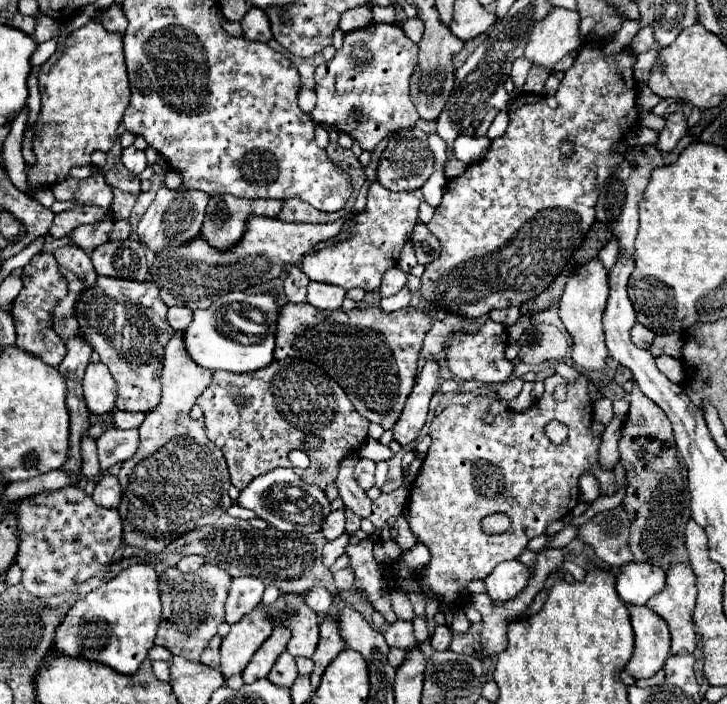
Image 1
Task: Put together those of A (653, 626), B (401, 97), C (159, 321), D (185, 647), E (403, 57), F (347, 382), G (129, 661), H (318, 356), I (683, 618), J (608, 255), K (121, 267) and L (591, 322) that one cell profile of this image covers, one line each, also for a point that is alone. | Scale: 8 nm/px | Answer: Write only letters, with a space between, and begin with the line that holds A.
A
B E
C
D
F H
G
I
J
K
L

